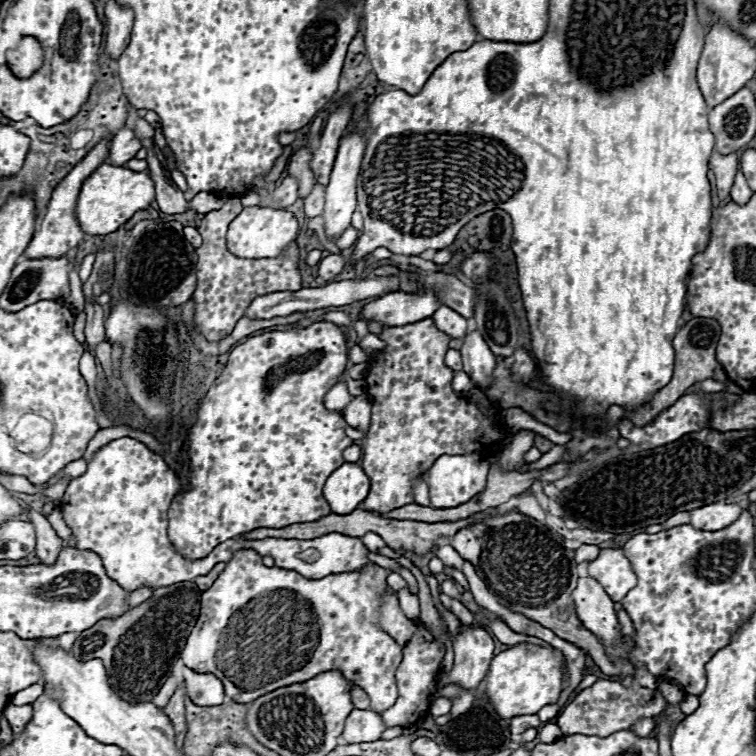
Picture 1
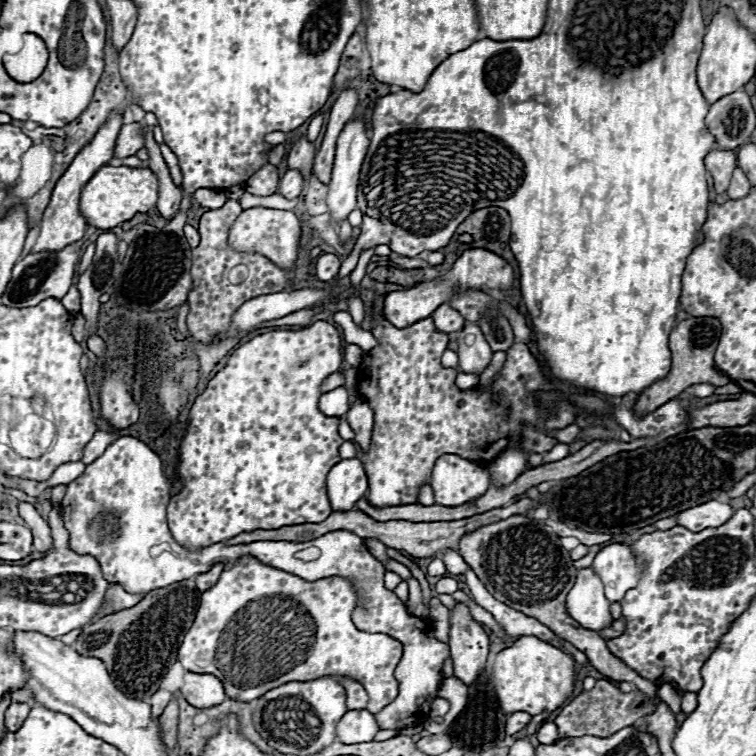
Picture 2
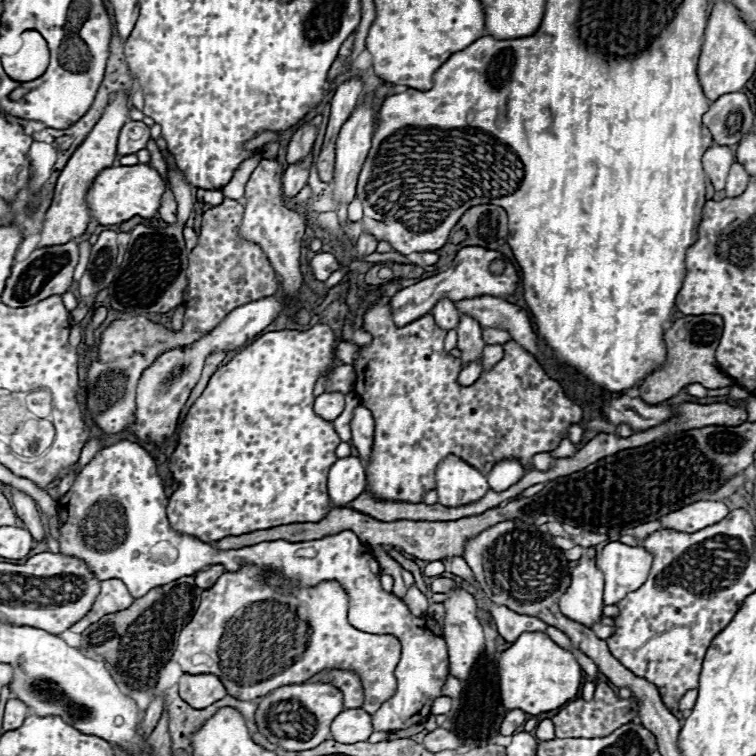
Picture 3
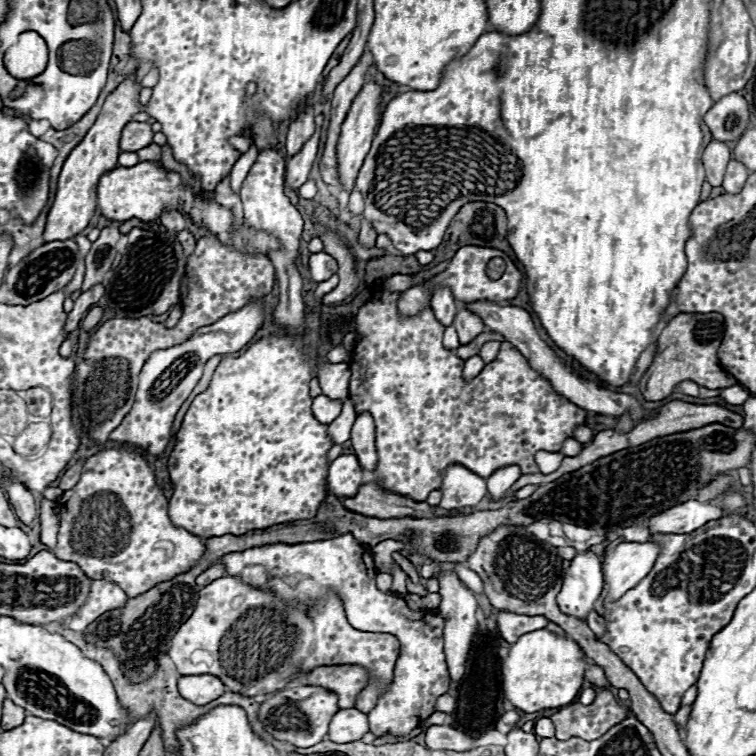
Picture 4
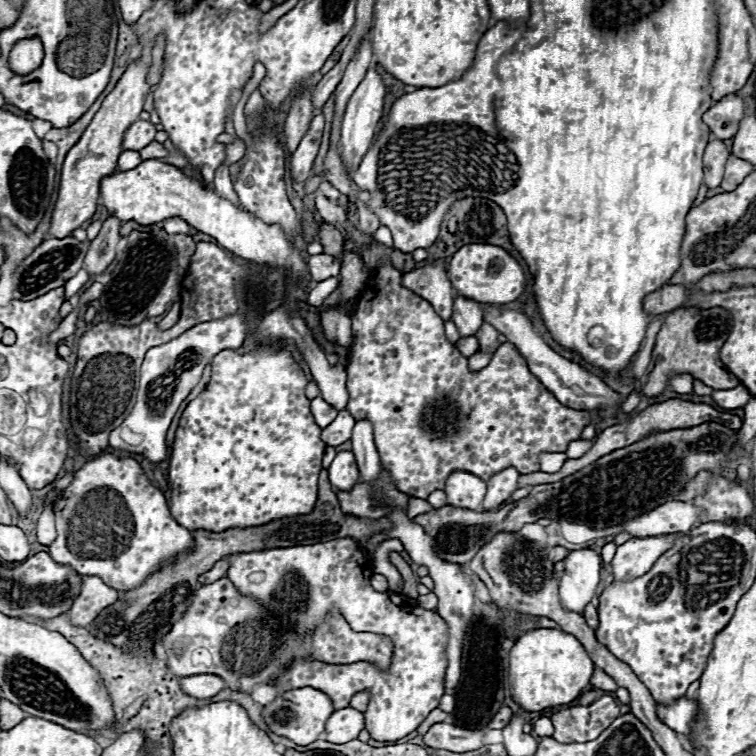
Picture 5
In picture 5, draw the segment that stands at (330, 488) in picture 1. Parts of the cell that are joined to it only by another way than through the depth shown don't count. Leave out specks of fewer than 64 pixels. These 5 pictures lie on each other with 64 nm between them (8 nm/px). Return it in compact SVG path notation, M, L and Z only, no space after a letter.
M348 450L338 452L328 468L328 474L330 474L330 484L336 490L350 490L360 478L354 454Z

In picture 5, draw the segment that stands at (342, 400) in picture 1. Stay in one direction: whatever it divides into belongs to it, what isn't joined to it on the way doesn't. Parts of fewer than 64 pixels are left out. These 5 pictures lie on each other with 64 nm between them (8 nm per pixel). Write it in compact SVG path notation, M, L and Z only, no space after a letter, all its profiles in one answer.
M320 396L312 400L310 410L312 410L314 420L316 420L316 424L318 424L320 428L326 428L326 426L336 418L336 414L338 414L338 412L336 412L328 402L324 402Z

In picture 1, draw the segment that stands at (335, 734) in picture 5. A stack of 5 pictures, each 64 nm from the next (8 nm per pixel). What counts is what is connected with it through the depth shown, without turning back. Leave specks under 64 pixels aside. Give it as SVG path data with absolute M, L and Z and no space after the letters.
M352 710L350 716L344 722L342 738L348 744L360 744L360 742L374 742L380 740L386 726L382 724L382 718L378 712L372 710Z

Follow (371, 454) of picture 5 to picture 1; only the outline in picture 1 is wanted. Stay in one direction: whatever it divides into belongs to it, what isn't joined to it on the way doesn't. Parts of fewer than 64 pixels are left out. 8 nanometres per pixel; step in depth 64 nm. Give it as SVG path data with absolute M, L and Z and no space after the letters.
M366 394L356 396L344 410L344 420L348 422L348 426L352 426L360 432L366 432L370 428L370 408L372 408L372 404Z

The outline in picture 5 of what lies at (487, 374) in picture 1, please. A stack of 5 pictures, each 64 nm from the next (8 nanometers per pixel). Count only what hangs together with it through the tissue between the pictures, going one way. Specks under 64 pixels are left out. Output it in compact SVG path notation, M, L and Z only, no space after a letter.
M460 294L454 296L452 320L460 330L460 336L472 336L482 326L482 304Z

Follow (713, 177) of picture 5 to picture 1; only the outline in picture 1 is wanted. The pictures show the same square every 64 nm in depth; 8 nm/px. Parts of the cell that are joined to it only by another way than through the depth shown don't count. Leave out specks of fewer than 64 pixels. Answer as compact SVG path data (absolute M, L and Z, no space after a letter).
M712 154L710 156L710 162L708 162L708 168L714 172L716 176L716 190L718 190L718 196L720 198L726 198L730 194L730 188L732 188L732 182L734 182L734 176L740 168L740 162L738 162L738 154Z

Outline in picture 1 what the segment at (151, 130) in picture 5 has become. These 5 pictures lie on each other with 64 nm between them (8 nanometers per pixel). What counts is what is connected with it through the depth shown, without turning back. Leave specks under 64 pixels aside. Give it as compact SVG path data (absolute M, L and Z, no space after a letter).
M124 126L116 132L112 144L110 144L110 160L116 164L116 166L122 166L126 164L130 158L136 156L136 152L142 148L142 142L136 138L134 130Z

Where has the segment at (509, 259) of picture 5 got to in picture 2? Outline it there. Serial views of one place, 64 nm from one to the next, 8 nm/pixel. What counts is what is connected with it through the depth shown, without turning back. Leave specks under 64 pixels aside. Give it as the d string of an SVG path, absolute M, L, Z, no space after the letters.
M464 250L462 256L454 262L452 270L428 280L428 282L420 282L418 286L400 290L400 292L390 292L384 300L384 318L390 320L396 328L404 328L410 326L422 318L428 318L440 304L448 302L448 298L452 298L454 294L458 294L460 290L508 290L514 284L514 272L512 266L498 254L492 254L490 250Z

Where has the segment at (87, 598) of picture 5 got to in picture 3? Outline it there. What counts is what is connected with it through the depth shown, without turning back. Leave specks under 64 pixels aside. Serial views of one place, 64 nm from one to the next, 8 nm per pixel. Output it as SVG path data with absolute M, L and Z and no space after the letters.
M102 580L100 582L100 592L96 596L96 602L92 604L92 609L70 630L75 633L82 633L88 626L97 622L106 614L124 610L132 602L134 602L134 598L128 594L126 586L120 580Z

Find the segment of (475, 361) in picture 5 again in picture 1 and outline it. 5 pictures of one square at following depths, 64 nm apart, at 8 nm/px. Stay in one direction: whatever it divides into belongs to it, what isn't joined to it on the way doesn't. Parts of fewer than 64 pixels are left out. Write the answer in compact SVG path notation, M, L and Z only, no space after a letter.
M456 372L454 380L452 380L452 388L458 392L458 394L466 394L474 388L476 384L472 382L472 378L466 374L466 372Z

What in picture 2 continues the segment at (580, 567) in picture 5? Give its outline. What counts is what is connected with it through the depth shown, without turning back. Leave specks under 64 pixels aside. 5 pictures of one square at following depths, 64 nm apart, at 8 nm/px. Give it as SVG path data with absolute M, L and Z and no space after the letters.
M582 568L566 598L566 612L588 630L610 626L610 602L604 596L604 584L592 568Z

